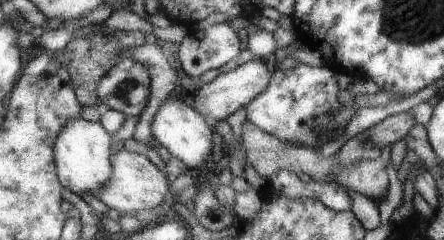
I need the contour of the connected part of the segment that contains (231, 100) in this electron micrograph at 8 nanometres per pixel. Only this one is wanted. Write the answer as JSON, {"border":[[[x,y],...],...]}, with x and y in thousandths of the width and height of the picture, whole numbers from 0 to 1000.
{"border":[[[572,250],[534,279],[523,275],[511,288],[511,300],[500,304],[489,333],[457,350],[450,375],[432,396],[435,413],[455,442],[464,475],[475,475],[489,500],[509,500],[509,492],[532,475],[541,450],[556,446],[570,417],[577,417],[592,383],[604,375],[619,300],[619,292],[608,292],[606,275],[608,267]]]}

